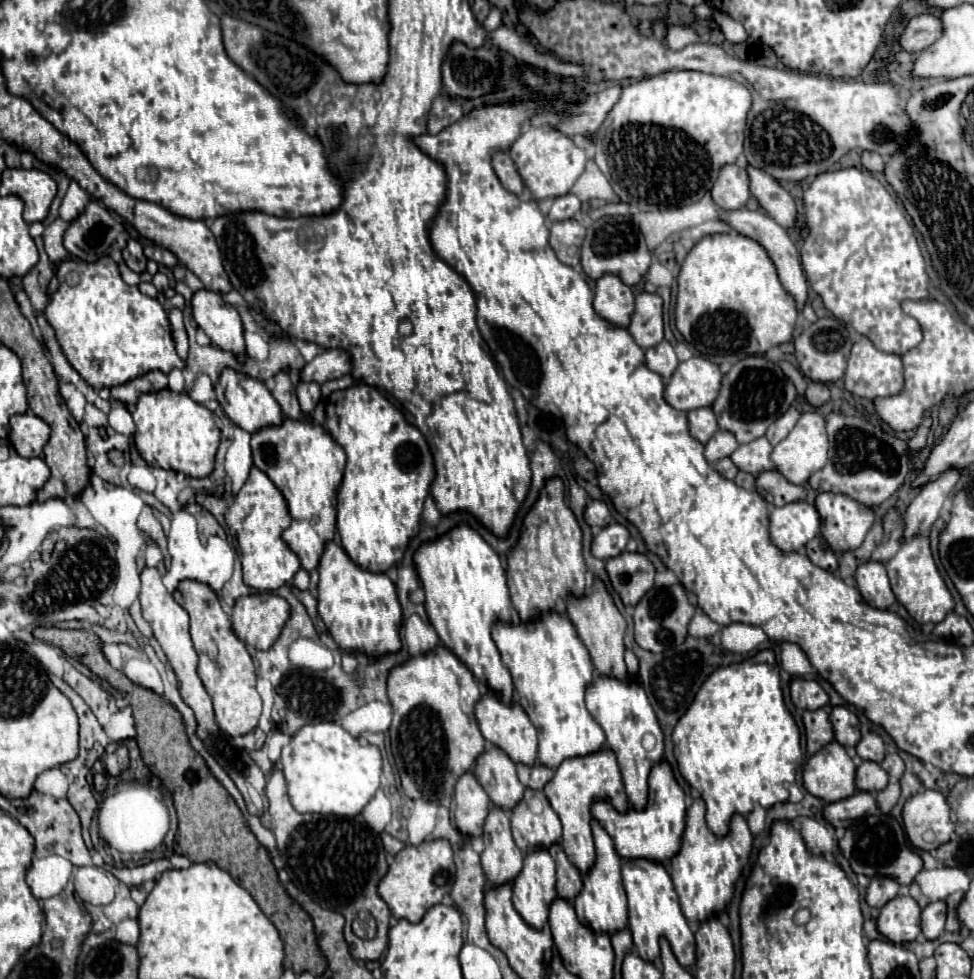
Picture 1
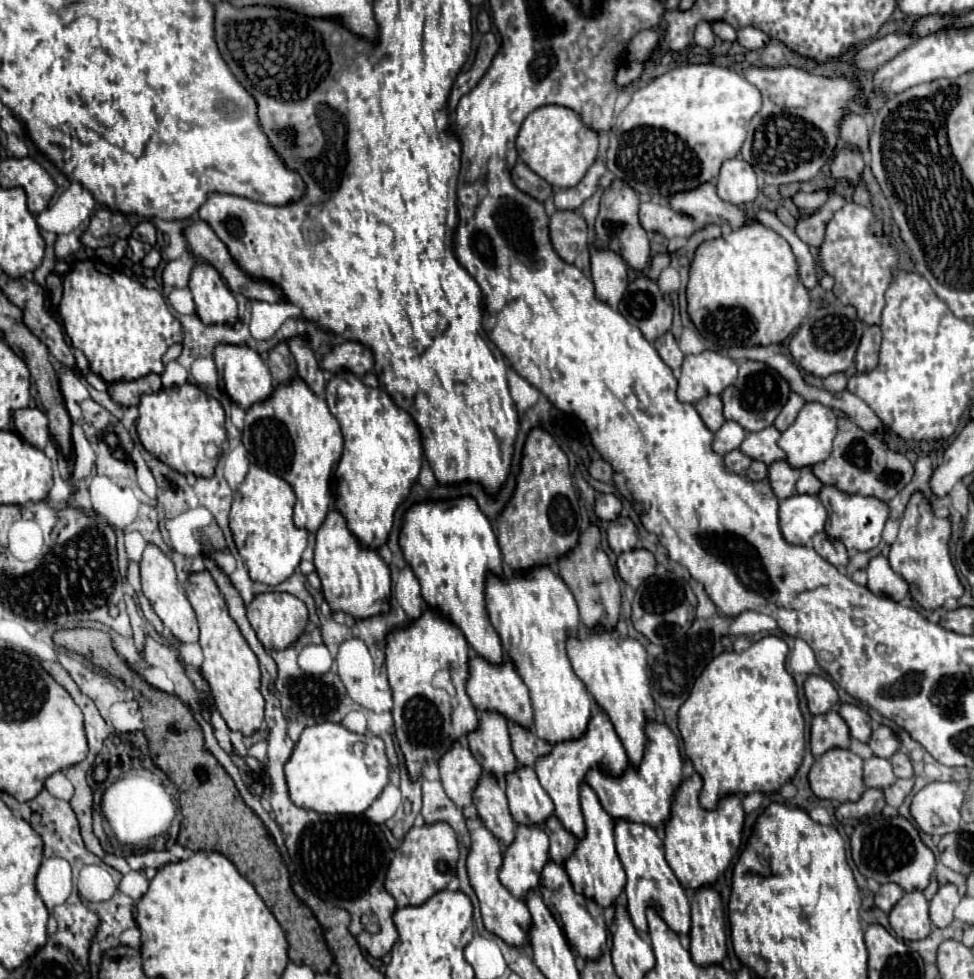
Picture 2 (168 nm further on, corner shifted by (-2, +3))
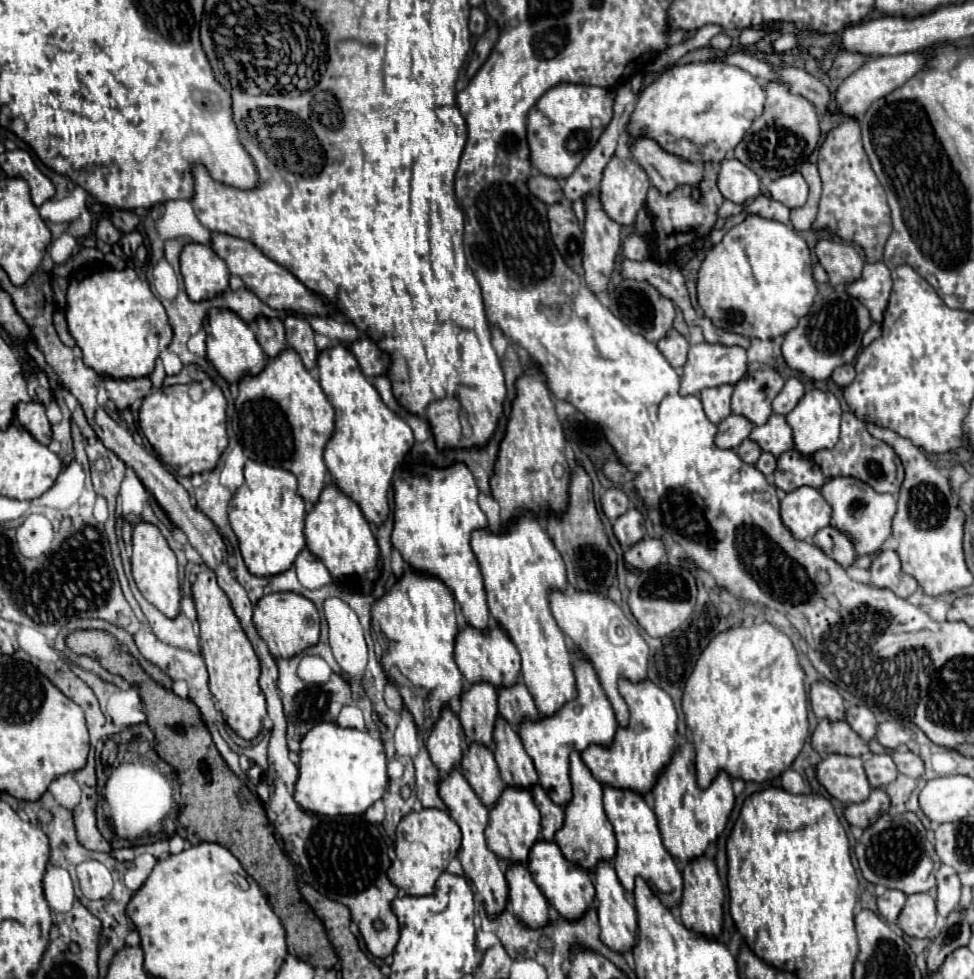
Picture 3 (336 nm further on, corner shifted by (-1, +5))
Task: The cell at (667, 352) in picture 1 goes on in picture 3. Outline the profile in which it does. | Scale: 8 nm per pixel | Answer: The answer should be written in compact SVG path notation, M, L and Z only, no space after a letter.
M671 329L671 331L657 343L657 347L659 347L659 351L663 351L665 359L667 359L677 371L681 371L681 367L683 367L685 361L687 361L687 351L689 351L687 339L685 339L681 333L677 333L675 329Z

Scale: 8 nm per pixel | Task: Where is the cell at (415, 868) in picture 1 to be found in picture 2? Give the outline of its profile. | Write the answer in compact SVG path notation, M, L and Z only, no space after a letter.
M446 821L424 823L422 827L412 827L404 841L394 855L388 875L386 875L386 889L396 899L398 907L406 905L422 905L434 893L446 889L450 879L456 875L456 861L458 861L458 837L454 829Z

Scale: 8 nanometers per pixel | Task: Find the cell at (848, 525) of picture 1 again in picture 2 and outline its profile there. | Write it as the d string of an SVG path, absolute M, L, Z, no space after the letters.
M822 487L820 491L820 501L828 509L828 523L826 523L826 533L832 539L838 539L846 545L848 551L870 551L878 547L882 539L884 525L890 517L890 509L884 501L876 497L864 497L864 495L850 495L844 491L838 491L836 487Z

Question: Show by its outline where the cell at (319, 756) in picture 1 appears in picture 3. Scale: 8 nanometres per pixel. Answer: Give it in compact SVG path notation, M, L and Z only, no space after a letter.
M319 723L303 739L299 751L299 777L295 783L295 801L311 813L321 815L361 815L375 801L379 801L387 787L387 759L383 743L369 735L369 731L343 729L337 723Z

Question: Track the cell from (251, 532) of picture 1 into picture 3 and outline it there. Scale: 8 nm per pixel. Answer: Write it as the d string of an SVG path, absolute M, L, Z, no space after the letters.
M257 461L245 463L245 483L229 503L228 518L251 575L273 577L293 567L295 557L305 547L305 515L307 511L303 499L297 495L295 475Z

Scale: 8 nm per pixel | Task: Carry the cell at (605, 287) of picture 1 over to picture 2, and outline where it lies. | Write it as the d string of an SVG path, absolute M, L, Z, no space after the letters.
M590 247L590 265L596 297L610 307L616 307L628 287L624 259L620 253L614 253L610 249Z

